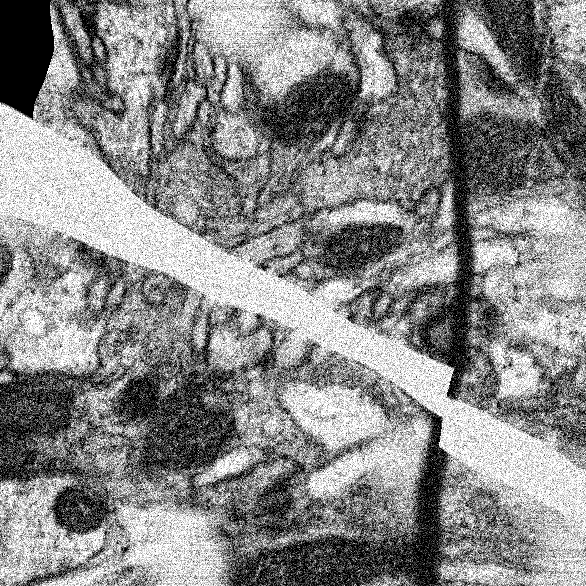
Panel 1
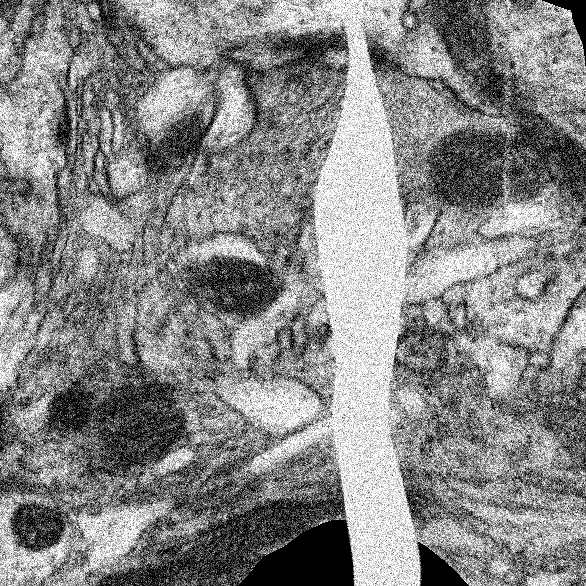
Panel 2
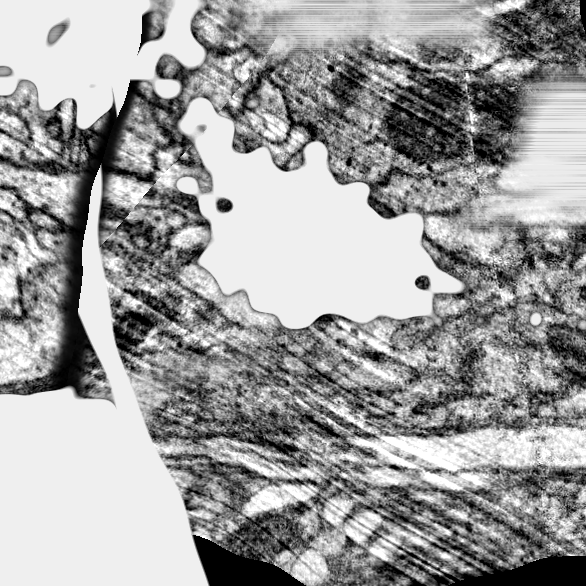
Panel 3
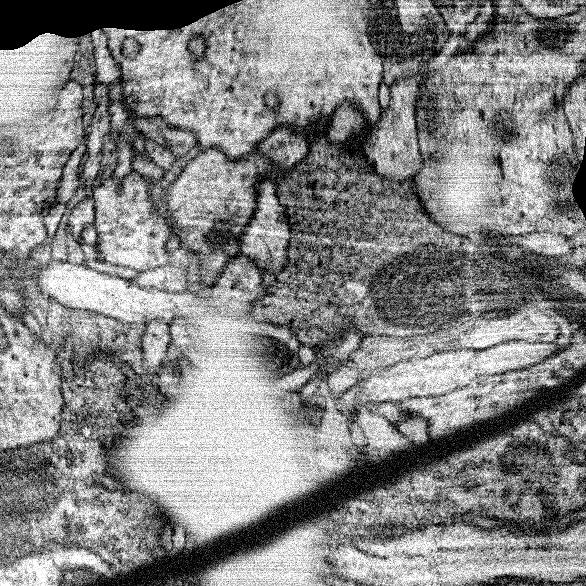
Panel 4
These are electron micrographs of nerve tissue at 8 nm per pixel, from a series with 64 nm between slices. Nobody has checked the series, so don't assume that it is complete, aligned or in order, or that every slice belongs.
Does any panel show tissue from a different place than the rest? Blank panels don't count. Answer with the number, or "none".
none

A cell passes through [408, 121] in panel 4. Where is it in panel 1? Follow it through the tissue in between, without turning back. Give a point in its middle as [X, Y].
[474, 37]

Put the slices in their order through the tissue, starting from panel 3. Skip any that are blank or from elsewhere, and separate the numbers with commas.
3, 4, 2, 1

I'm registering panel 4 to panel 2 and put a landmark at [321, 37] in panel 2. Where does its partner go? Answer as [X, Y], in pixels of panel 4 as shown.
[317, 127]

